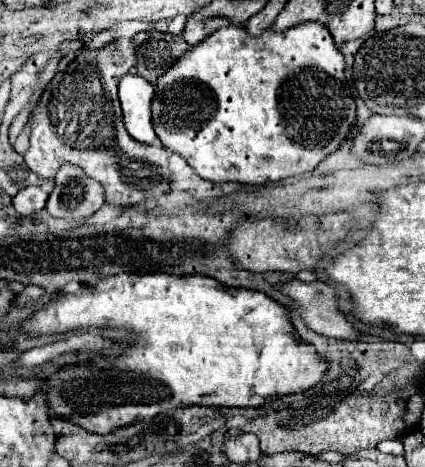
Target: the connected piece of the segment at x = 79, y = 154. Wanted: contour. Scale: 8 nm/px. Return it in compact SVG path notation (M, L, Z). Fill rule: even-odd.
M113 39L97 51L81 51L63 73L53 77L29 121L31 147L25 153L25 163L31 171L45 179L53 179L55 171L69 161L105 187L107 203L127 207L157 199L169 189L169 151L135 141L123 125L117 83L133 65L133 39Z

